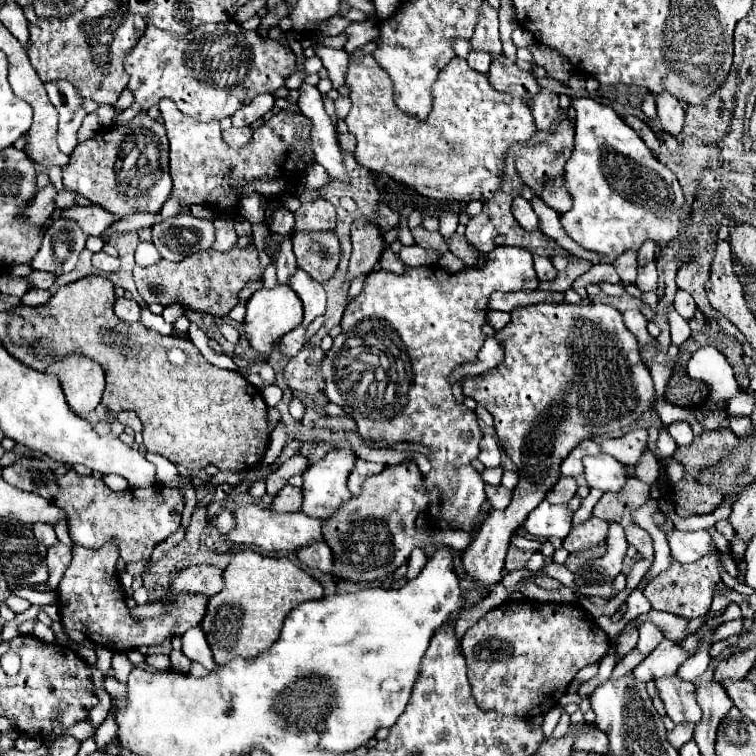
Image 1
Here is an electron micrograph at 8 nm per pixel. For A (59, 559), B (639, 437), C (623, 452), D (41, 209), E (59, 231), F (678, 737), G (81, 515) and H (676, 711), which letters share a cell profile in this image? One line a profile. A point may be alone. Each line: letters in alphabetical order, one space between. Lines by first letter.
A
B C
D
E
F
G
H

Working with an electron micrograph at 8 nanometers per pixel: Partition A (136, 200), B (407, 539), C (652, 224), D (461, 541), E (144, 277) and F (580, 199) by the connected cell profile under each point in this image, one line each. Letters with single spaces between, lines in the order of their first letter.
A
B D
C F
E

